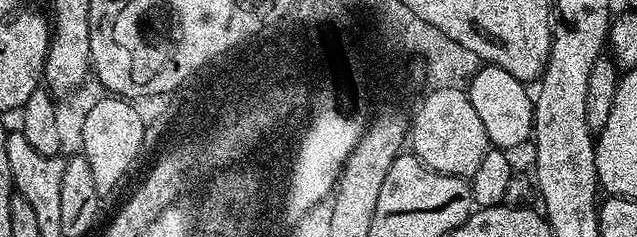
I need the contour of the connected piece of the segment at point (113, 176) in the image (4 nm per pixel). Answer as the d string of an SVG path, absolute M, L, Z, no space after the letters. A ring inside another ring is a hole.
M111 94L103 97L84 116L84 125L80 128L80 140L84 143L82 154L90 162L94 173L94 186L101 194L108 191L127 174L132 163L140 156L144 145L144 126L138 116L133 101Z

